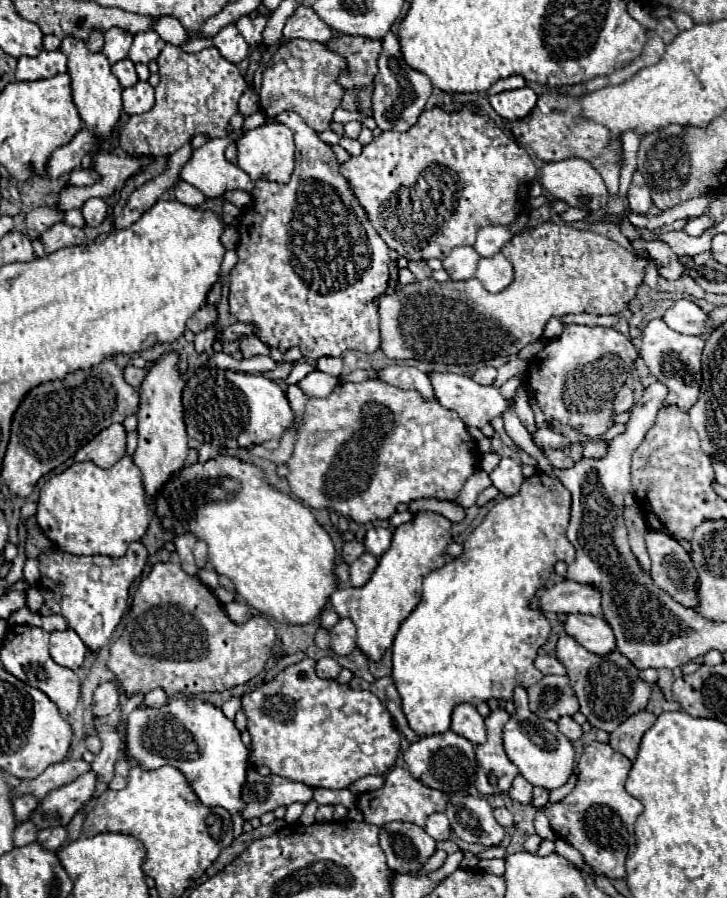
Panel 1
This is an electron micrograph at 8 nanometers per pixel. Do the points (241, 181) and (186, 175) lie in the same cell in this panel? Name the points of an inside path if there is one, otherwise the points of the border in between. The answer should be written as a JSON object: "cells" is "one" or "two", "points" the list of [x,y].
{"cells":"one","points":[[238,172],[201,170]]}

